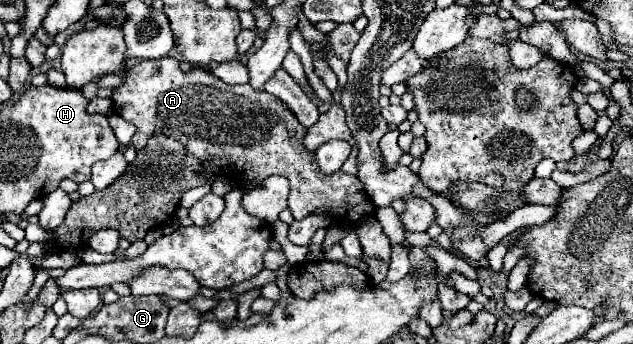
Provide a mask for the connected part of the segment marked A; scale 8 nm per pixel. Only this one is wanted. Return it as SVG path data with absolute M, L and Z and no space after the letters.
M165 56L159 60L143 60L135 64L127 74L125 84L115 90L113 102L119 114L127 122L135 124L137 128L137 144L133 144L135 150L141 150L155 132L157 134L163 132L179 140L185 146L185 150L191 152L199 162L205 162L211 158L225 158L229 172L235 176L241 176L243 180L259 184L271 174L285 176L291 182L289 210L293 212L295 220L305 218L307 214L315 212L321 206L329 206L333 216L337 216L337 220L345 220L351 214L351 223L357 224L359 220L373 214L375 210L373 204L365 196L363 184L355 176L349 176L345 172L335 172L335 174L325 176L323 172L319 172L315 156L303 146L303 136L307 128L299 124L299 120L287 108L287 104L275 100L275 96L271 96L265 90L255 92L255 88L251 88L249 84L243 84L243 86L225 84L213 72L205 68L191 68L189 72L183 74L183 70L179 68L179 62L175 58Z

